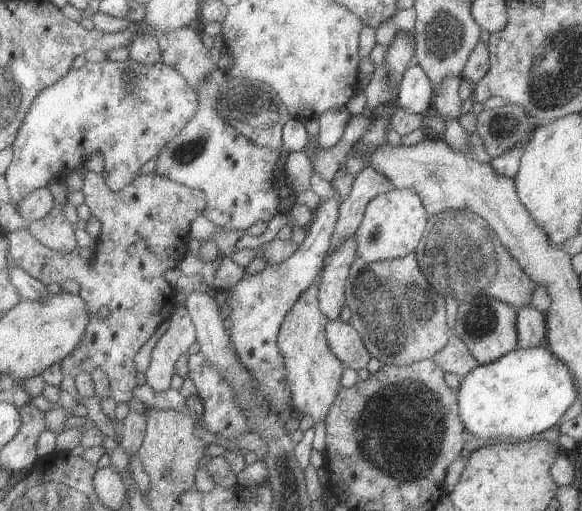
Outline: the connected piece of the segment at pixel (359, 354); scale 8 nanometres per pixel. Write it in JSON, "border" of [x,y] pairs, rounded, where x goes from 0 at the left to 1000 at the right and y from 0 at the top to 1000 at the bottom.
{"border":[[[581,622],[565,626],[560,634],[560,656],[569,687],[589,706],[593,718],[608,726],[629,720],[637,697],[622,673],[608,634]]]}

